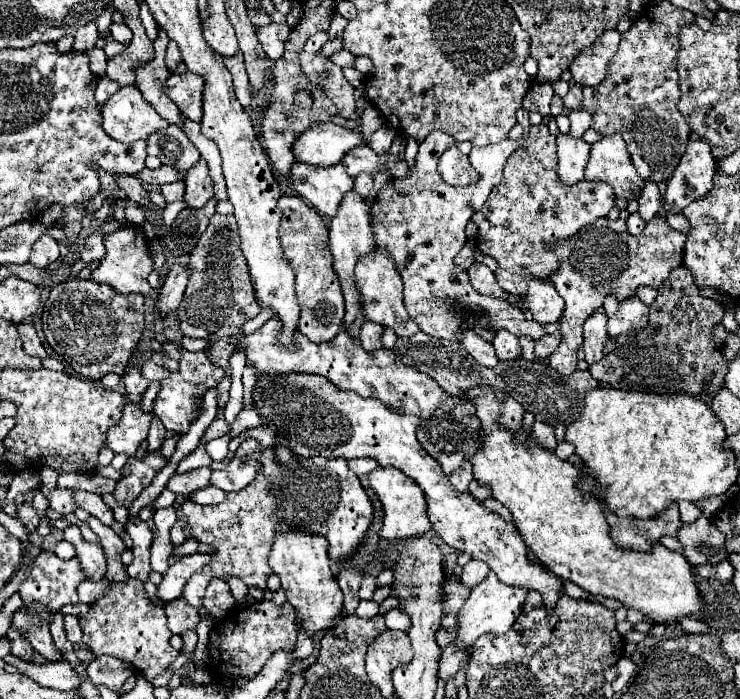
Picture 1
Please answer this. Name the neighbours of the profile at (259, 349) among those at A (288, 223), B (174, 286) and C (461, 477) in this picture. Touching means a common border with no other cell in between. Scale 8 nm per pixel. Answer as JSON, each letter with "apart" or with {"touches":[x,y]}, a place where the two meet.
{"A":{"touches":[316,341]},"B":"apart","C":{"touches":[460,467]}}

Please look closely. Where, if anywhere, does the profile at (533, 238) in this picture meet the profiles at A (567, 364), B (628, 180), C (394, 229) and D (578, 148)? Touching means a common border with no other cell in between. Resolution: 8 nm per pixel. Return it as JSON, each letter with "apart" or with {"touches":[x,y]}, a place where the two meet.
{"A":{"touches":[563,240]},"B":{"touches":[606,182]},"C":{"touches":[501,178]},"D":{"touches":[557,166]}}

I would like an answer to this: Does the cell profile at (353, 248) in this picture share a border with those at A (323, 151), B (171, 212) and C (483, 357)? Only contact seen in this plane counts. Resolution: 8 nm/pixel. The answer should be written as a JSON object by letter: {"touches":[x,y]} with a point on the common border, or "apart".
{"A":"apart","B":"apart","C":"apart"}

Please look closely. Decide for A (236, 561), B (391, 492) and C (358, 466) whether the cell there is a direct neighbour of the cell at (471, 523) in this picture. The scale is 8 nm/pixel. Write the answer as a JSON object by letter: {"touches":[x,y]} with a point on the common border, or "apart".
{"A":{"touches":[322,456]},"B":{"touches":[415,483]},"C":{"touches":[367,457]}}

